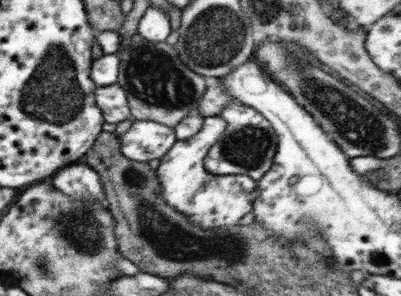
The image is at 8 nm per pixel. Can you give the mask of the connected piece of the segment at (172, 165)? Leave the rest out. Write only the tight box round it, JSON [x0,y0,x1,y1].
[156,116,256,230]

